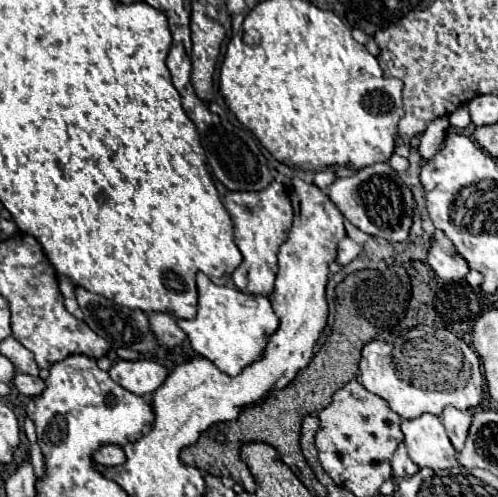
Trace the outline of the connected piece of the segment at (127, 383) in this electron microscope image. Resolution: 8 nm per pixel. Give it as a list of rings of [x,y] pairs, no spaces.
[[[118,360],[108,370],[108,376],[122,388],[130,390],[132,394],[148,396],[156,392],[156,388],[160,388],[168,372],[154,360],[134,360],[134,362]]]

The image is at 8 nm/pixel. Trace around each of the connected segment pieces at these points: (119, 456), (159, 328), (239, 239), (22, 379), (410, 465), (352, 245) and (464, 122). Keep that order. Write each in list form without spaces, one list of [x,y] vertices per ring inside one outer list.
[[[102,446],[92,456],[92,462],[98,466],[118,466],[118,464],[124,464],[124,460],[126,456],[120,446]]]
[[[152,312],[150,314],[150,324],[152,324],[154,336],[166,348],[180,346],[186,340],[184,330],[176,324],[176,318],[172,314],[168,314],[168,312]]]
[[[270,182],[270,186],[260,192],[228,192],[224,198],[224,208],[234,224],[234,242],[242,252],[242,264],[232,274],[234,284],[244,288],[244,292],[270,294],[278,270],[276,254],[284,242],[286,230],[292,226],[292,204],[286,186],[280,182]]]
[[[16,374],[12,380],[12,386],[18,394],[22,396],[38,396],[40,392],[44,392],[44,380],[40,378],[32,378],[32,376],[24,376],[24,374]]]
[[[400,444],[394,452],[394,458],[392,458],[392,470],[394,470],[394,476],[396,478],[404,478],[404,476],[412,476],[418,472],[418,466],[410,460],[408,452],[406,452],[406,446]]]
[[[344,238],[342,242],[340,242],[340,246],[338,246],[338,262],[342,264],[342,266],[346,266],[346,264],[350,264],[356,256],[360,256],[362,254],[362,244],[358,244],[356,240],[352,240],[352,238]]]
[[[460,106],[456,112],[450,114],[450,124],[456,128],[466,128],[470,124],[470,114],[466,106]]]

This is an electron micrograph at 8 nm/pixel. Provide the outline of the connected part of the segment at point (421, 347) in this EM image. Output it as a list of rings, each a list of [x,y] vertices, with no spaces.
[[[416,326],[406,334],[386,340],[372,340],[362,350],[360,384],[378,394],[404,420],[428,412],[440,416],[446,406],[458,410],[474,408],[482,402],[482,372],[478,354],[444,328]]]

